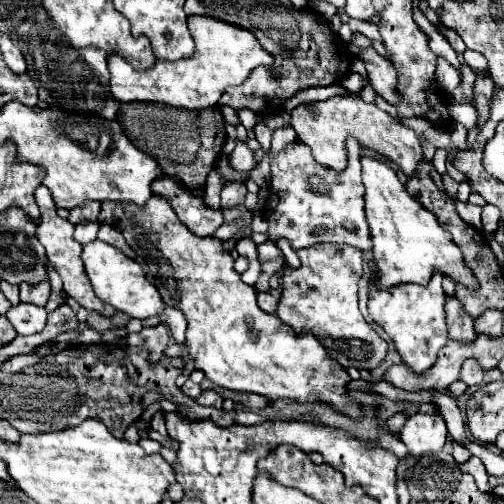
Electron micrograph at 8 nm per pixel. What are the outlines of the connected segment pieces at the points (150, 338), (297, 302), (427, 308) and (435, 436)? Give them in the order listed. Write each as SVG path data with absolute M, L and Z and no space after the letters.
M158 324L152 328L142 328L136 334L128 334L126 344L146 348L150 352L150 360L156 362L164 354L168 346L168 338L170 338L170 330L164 324Z
M318 244L312 248L302 248L296 252L302 266L290 268L284 264L282 270L282 298L278 302L278 316L284 324L288 324L296 334L312 332L320 344L328 350L328 354L340 362L344 368L354 366L358 370L374 370L380 366L388 352L388 344L384 338L378 336L378 332L364 320L362 312L358 310L358 280L362 276L362 262L364 254L358 248L352 248L348 244Z
M436 270L426 286L420 284L398 284L390 288L378 288L376 284L378 272L370 276L368 282L368 314L370 318L394 340L394 346L402 358L402 362L416 374L428 372L436 360L438 352L448 342L448 326L444 312L444 290L442 290L442 274Z
M420 414L410 416L406 426L400 432L400 440L408 448L408 456L420 458L424 454L432 454L432 450L442 450L448 440L448 430L442 416Z

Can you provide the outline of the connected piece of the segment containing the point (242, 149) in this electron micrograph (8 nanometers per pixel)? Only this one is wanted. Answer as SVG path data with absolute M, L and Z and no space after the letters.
M238 142L236 148L234 148L234 152L230 154L230 166L232 166L234 170L246 170L246 172L252 170L252 168L256 166L254 152L252 152L246 144Z

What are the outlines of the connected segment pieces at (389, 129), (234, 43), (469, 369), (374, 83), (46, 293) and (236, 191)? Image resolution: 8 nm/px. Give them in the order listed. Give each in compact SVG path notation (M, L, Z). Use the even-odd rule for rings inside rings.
M344 92L342 96L334 96L324 102L312 102L312 104L300 104L292 112L292 128L298 134L298 140L308 144L312 148L312 156L318 164L324 164L334 170L346 168L346 136L356 136L358 142L366 148L372 148L392 162L400 164L402 172L406 176L412 176L416 172L416 166L422 158L422 148L416 132L408 126L404 126L400 120L392 118L388 112L380 110L376 104L368 104L360 98L360 94Z
M188 16L188 28L194 38L195 50L190 58L176 62L156 60L148 70L134 70L118 52L108 54L110 92L118 102L164 102L176 108L202 110L216 106L224 88L240 84L256 66L272 64L272 56L260 46L252 32L242 26L228 24L210 16Z
M468 358L462 364L462 372L460 372L460 380L466 382L468 386L480 386L484 380L484 370L480 366L480 362L476 358Z
M366 48L358 54L360 60L364 60L366 70L368 70L368 80L370 86L378 92L378 96L382 96L388 104L396 106L400 102L400 92L396 88L398 84L398 76L396 70L392 66L392 62L388 62L386 58L382 58L374 48Z
M44 280L40 284L22 284L20 286L20 300L30 302L36 306L46 306L50 298L50 282Z
M226 182L222 188L222 208L232 208L244 204L246 184L244 182Z

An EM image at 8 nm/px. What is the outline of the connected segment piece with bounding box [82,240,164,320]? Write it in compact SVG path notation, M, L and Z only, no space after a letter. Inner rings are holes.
M92 240L82 250L82 262L84 262L86 274L94 286L94 292L102 302L114 306L116 310L130 314L132 318L140 318L140 320L162 312L162 308L164 308L162 298L160 298L158 290L148 282L142 266L136 260L122 254L118 248L104 244L102 240Z

